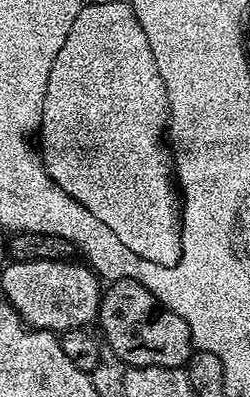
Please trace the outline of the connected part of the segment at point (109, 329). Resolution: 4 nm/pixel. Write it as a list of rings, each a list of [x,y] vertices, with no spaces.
[[[116,280],[106,285],[99,301],[97,328],[106,347],[127,368],[183,368],[193,351],[185,318],[173,314],[141,282]]]

